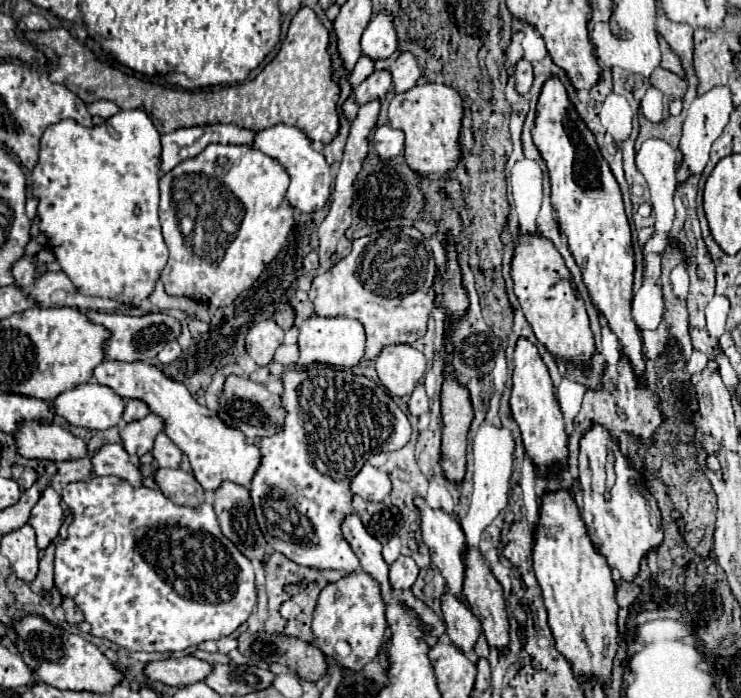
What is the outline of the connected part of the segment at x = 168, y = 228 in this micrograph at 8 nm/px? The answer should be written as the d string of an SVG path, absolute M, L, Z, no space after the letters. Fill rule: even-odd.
M208 144L196 158L180 162L160 178L160 224L170 260L162 282L170 296L186 296L212 308L230 306L246 288L250 288L262 270L278 256L294 226L294 212L284 198L288 174L284 168L250 146Z

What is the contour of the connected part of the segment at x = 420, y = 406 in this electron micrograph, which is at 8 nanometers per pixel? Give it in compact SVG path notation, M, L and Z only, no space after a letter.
M418 384L416 390L414 390L412 396L410 396L408 410L410 410L412 416L420 416L420 414L428 412L428 408L430 408L430 402L428 402L428 396L426 396L426 392L424 392L424 384Z

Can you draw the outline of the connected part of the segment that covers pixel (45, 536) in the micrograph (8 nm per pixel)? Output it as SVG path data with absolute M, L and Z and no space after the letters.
M48 486L30 514L30 526L36 530L38 548L46 548L58 536L62 518L64 510L60 506L60 494L52 486Z

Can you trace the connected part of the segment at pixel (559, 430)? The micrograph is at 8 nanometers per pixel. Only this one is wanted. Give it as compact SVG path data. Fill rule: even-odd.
M518 338L516 348L514 348L512 366L514 366L514 372L512 372L510 408L512 408L514 420L520 426L524 448L530 454L532 462L542 472L546 472L550 464L562 466L568 456L568 434L564 428L564 418L562 418L558 400L554 396L554 386L552 386L548 368L540 358L538 348L530 340Z

